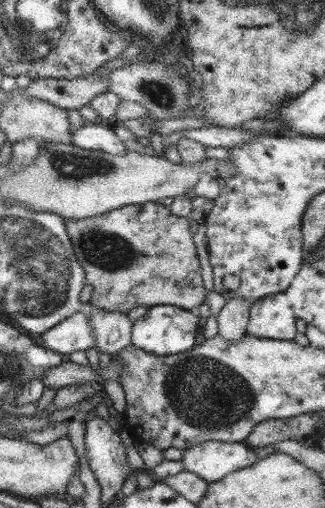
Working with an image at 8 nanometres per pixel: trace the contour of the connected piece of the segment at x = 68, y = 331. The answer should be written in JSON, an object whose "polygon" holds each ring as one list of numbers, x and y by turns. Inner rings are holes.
{"polygon":[[82,312,74,313,54,328,41,334,43,346,59,354,85,351,94,345,94,333,88,324,88,317]]}

